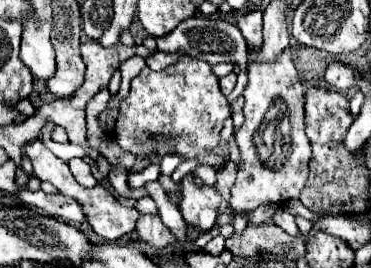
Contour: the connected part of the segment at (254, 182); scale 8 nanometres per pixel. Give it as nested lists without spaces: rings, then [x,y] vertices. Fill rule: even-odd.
[[[286,47],[272,63],[252,61],[248,65],[248,83],[244,89],[244,99],[246,99],[244,125],[236,133],[236,143],[242,153],[242,163],[238,165],[238,175],[232,185],[232,197],[230,197],[230,207],[236,213],[256,209],[262,203],[288,203],[290,199],[298,199],[298,195],[306,183],[308,161],[310,161],[310,141],[304,133],[304,93],[306,93],[306,89],[294,67],[292,57],[294,57],[292,47]],[[278,97],[284,101],[284,107],[280,109],[280,125],[278,123],[264,125],[264,117],[266,117],[268,109],[274,105],[274,99],[278,99]]]

